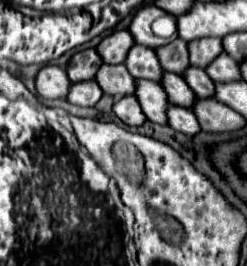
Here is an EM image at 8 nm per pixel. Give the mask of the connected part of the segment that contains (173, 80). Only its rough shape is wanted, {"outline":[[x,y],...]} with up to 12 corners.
{"outline":[[164,72],[172,104],[192,110],[196,96],[182,76]]}

